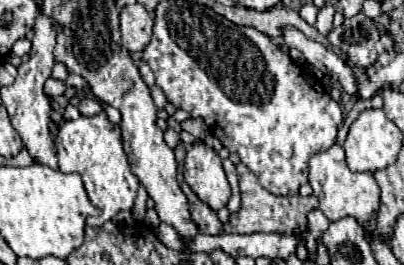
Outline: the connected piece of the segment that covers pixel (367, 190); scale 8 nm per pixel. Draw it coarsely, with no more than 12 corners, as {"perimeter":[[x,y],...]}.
{"perimeter":[[339,144],[309,160],[309,184],[329,222],[375,228],[379,186],[351,172]]}

